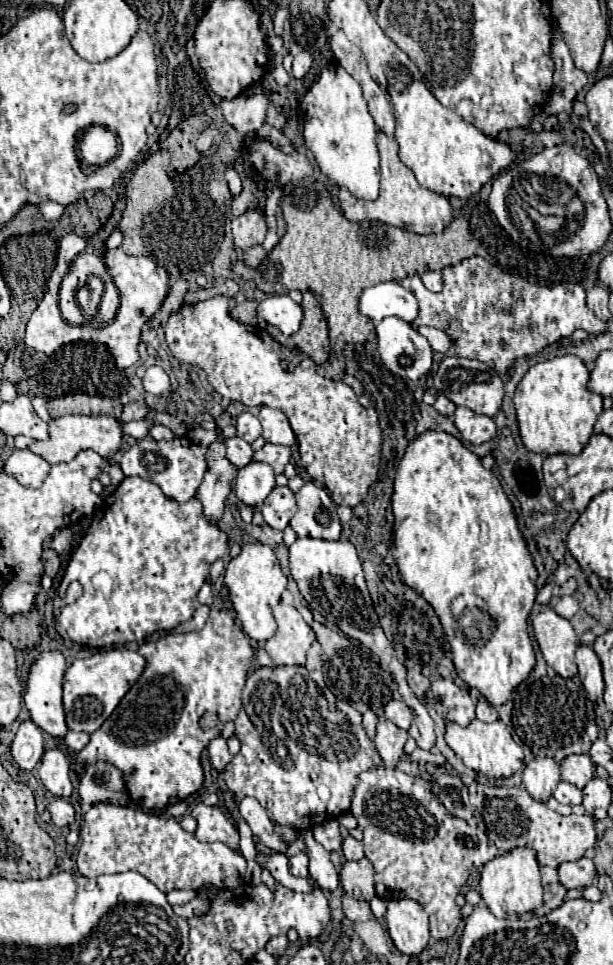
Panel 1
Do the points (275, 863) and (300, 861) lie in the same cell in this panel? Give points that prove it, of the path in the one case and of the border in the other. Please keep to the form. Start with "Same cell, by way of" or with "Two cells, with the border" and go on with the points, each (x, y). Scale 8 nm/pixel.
Two cells, with the border (288, 857), (289, 871), (294, 876), (309, 879)

